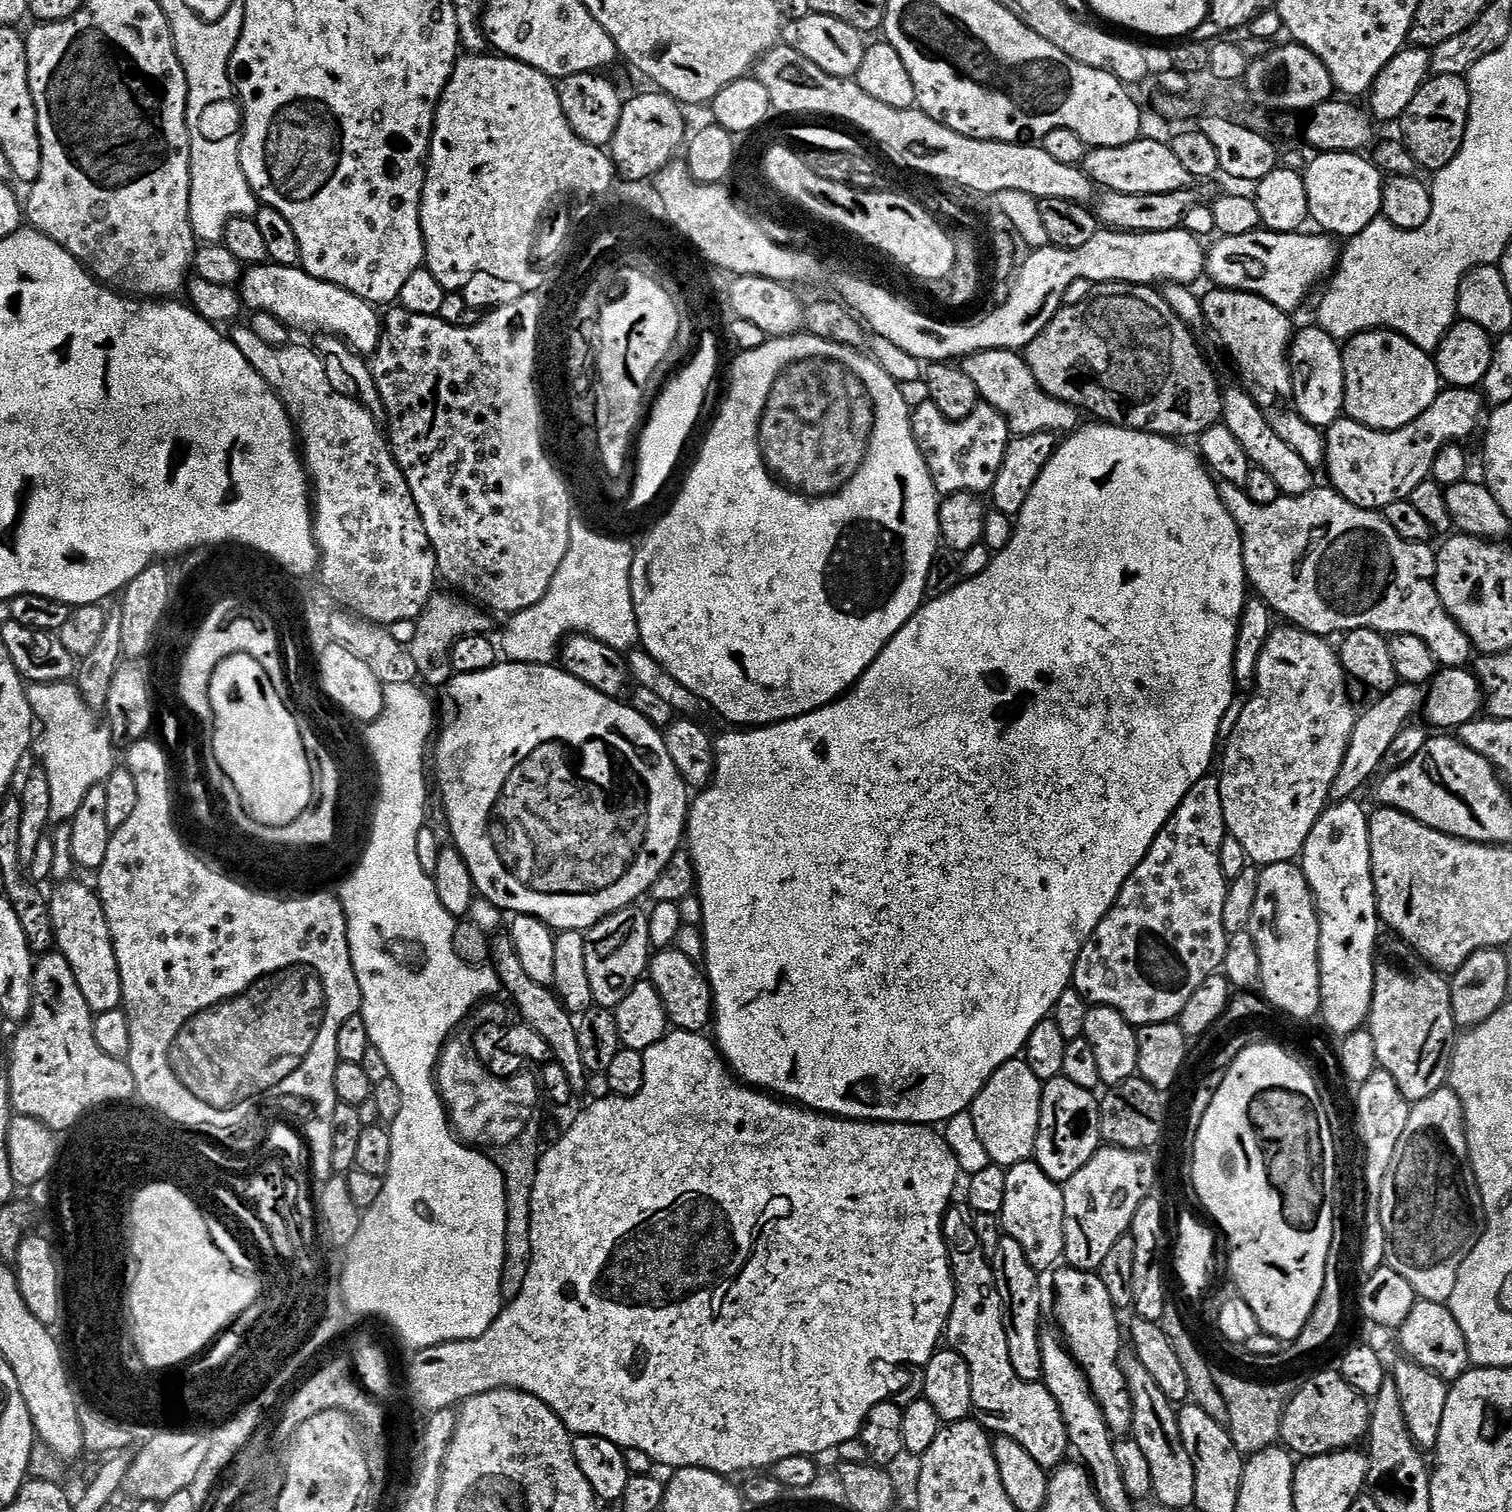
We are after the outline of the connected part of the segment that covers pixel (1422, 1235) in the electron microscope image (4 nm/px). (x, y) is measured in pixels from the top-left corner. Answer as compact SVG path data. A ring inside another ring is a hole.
M1442 1087L1430 1098L1415 1101L1411 1110L1380 1199L1390 1253L1386 1264L1414 1286L1419 1299L1447 1304L1462 1262L1484 1232L1484 1203L1468 1160L1468 1135L1458 1094Z

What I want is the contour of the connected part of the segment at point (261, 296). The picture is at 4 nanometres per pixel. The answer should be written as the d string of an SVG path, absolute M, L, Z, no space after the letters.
M265 262L245 267L238 281L238 293L245 309L274 314L292 330L305 328L311 334L339 336L352 351L365 358L371 357L380 345L382 316L373 305L345 288L314 278L299 266Z

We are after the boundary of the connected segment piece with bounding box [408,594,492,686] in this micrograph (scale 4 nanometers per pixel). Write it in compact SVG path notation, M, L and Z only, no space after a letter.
M433 595L424 607L423 614L416 620L416 636L408 645L411 658L418 666L418 677L425 685L440 684L447 685L454 673L452 670L452 651L455 644L466 636L487 635L491 633L491 620L483 609L463 599L450 596Z

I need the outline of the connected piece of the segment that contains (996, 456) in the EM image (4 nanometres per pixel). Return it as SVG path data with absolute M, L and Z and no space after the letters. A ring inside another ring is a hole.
M930 399L923 403L912 408L912 433L932 471L937 493L944 498L959 492L991 493L998 470L1002 470L1002 458L1006 458L1010 439L1008 420L994 406L983 402L965 420L946 418Z

